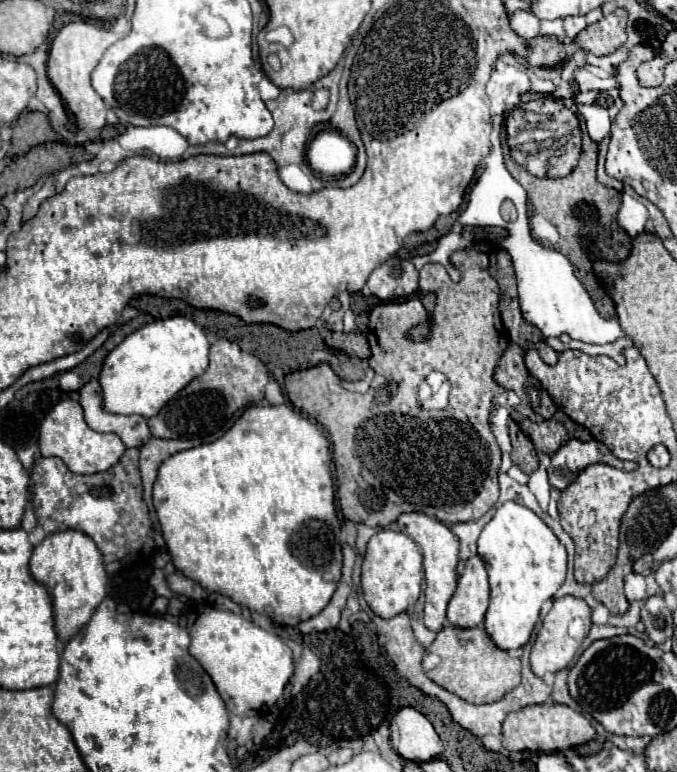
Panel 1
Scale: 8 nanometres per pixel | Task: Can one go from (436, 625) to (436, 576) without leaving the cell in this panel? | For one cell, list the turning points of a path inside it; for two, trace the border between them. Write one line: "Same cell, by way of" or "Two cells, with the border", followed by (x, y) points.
Same cell, by way of (442, 596)

